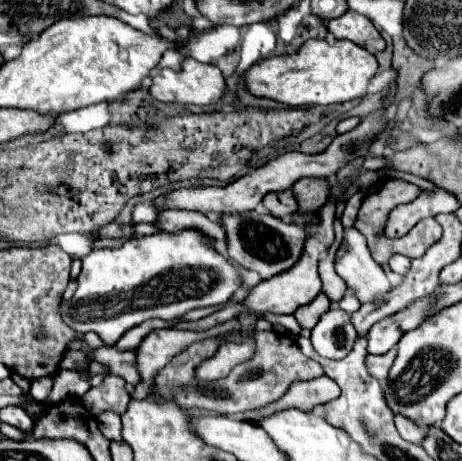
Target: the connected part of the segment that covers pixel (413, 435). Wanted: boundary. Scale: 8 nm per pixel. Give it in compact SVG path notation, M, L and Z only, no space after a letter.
M394 416L394 422L396 422L400 436L412 444L420 444L422 438L426 436L426 428L420 428L418 424L406 420L406 416Z

